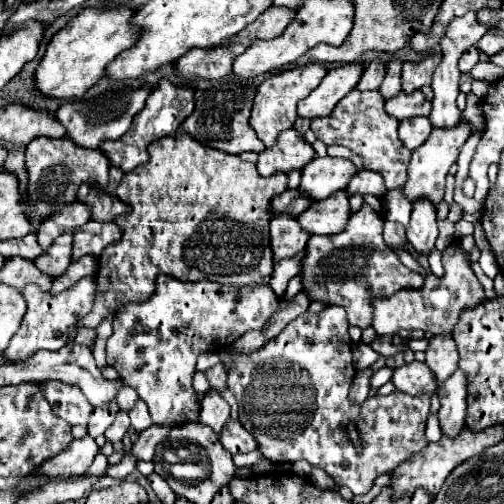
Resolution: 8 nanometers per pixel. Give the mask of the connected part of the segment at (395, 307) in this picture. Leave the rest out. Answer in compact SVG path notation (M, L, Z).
M451 242L447 246L447 250L443 252L443 268L445 268L445 274L441 278L427 272L425 284L419 290L401 290L389 298L373 300L373 306L375 306L373 328L375 328L375 332L379 336L385 336L385 334L395 336L401 330L423 330L433 336L451 334L461 310L477 306L487 300L479 280L471 272L469 262L461 252L459 242Z

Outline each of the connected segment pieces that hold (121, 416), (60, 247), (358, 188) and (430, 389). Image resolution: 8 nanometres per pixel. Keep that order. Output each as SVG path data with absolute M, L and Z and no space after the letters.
M117 412L115 422L105 430L105 440L107 442L121 442L127 428L129 428L129 416L125 412Z
M71 232L61 234L53 242L53 246L35 260L35 266L51 278L61 276L67 270L67 266L71 264L71 238L73 238Z
M365 168L359 170L359 172L351 178L351 182L349 182L349 186L347 186L345 190L347 190L349 196L355 196L355 194L359 194L359 196L373 194L373 196L377 196L377 198L383 198L385 192L387 192L387 188L385 188L385 184L383 184L383 178L381 178L377 172L365 170Z
M411 362L399 368L393 368L391 382L397 390L415 394L433 394L435 392L435 378L425 362Z

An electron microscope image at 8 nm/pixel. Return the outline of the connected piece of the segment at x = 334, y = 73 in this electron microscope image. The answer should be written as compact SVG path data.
M347 64L331 68L327 76L321 80L321 84L307 98L299 102L297 114L301 118L329 116L335 104L357 86L361 74L363 74L363 64Z

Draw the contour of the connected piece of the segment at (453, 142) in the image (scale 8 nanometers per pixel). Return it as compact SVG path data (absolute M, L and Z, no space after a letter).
M465 120L459 126L455 126L455 128L433 128L433 132L427 138L427 142L421 144L417 150L413 150L411 162L409 162L409 170L407 170L407 182L403 184L403 192L405 192L409 202L427 198L427 200L431 200L437 206L443 200L445 178L447 178L449 166L457 160L459 148L469 138L469 130L471 128L469 128L469 124Z

